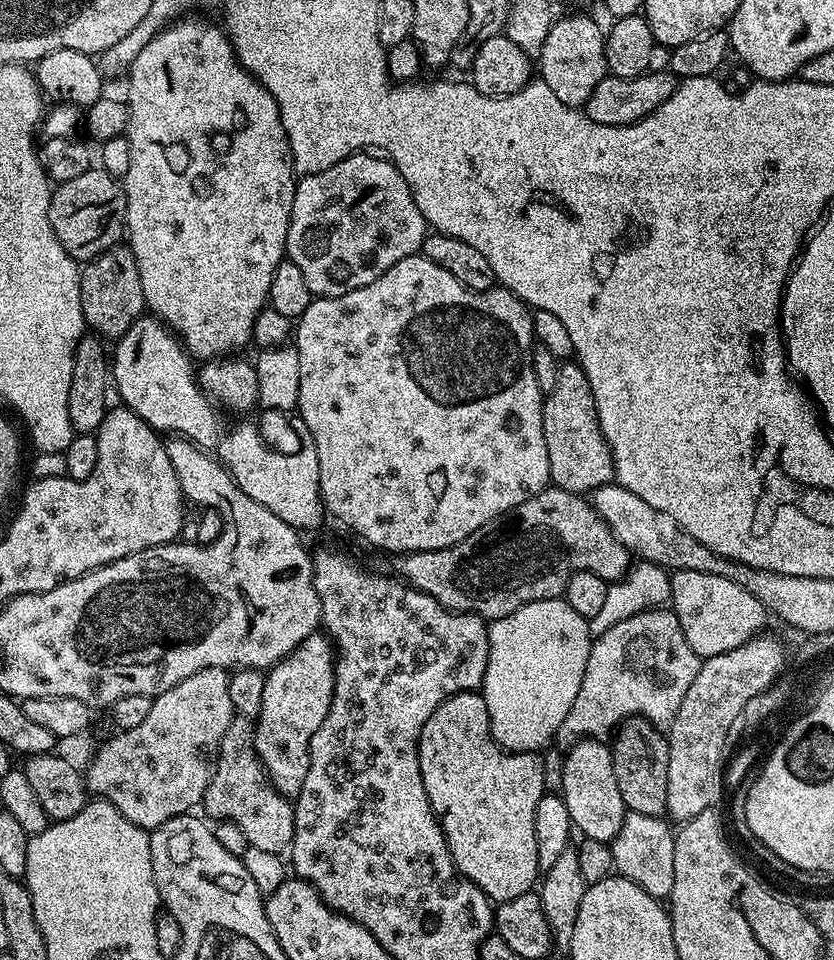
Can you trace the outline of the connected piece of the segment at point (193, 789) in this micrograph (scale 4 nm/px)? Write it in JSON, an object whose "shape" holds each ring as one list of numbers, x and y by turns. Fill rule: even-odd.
{"shape":[[203,668,198,670,198,674,190,674,190,678,186,678,182,682,178,682,170,690,166,690,160,696,155,697,150,706,150,714,146,714,144,721,139,726,134,726,134,730,126,730,125,732,117,731,116,736,112,736,100,749,96,752,96,757,88,764,88,772,86,768,86,788,93,797,109,800,117,810,124,815,127,820,134,822,139,828,145,830,155,830,164,825,168,820,173,820,176,816,186,816,193,811,192,808,201,803,204,799,204,792,208,789,208,784,212,780,212,769,214,767,214,757,216,751,220,748,222,742,222,734,226,734,226,726,230,726,234,709,230,702,230,690,228,689,229,673,223,668]]}

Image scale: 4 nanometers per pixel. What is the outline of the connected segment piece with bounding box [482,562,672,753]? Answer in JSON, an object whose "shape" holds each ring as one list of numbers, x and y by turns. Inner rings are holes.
{"shape":[[636,562,629,567,621,580,613,580,606,590,606,599,599,613,587,620,576,613,564,598,554,600,535,600,506,618,498,618,488,624,490,654,482,685,484,708,488,711,488,721,492,727,492,737,501,748,510,752,541,751,543,744,552,744,556,731,562,726,574,698,578,695,578,686,582,686,582,674,586,674,586,658,594,637,601,636,610,626,634,618,634,614,651,612,653,608,663,608,672,599,672,577,669,569,661,564]]}

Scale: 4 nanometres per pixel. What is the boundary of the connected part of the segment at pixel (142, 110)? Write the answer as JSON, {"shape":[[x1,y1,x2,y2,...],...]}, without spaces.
{"shape":[[185,22,170,26,160,32,153,38,141,52,134,58,134,62,130,65,132,72,128,76,128,96,126,95,126,103,128,106,128,130,127,137,130,142,130,170,126,170,126,174,122,177,122,187,124,197,126,198,126,206,128,207,128,219,126,221,126,244,131,248,134,258,136,259,136,269,140,275,142,282,142,294,144,295,144,303,147,311,153,317,159,318,175,335,178,337,180,344,189,357,195,358,197,361,207,362,213,358,224,358,229,354,236,354,239,348,249,347,252,339,252,327,258,318,258,314,268,303,268,291,270,290,270,278,274,278,274,270,280,265,281,260,285,259,286,249,288,246,288,227,290,226,290,214,294,206,294,194,296,193,297,177,294,175,292,167,292,152,288,148,288,139,286,138,286,130,282,126,282,118,280,111,276,105,276,100,269,92,260,85,249,72,241,67,232,50,231,44,224,34,216,27,211,28,208,24,184,24]]}

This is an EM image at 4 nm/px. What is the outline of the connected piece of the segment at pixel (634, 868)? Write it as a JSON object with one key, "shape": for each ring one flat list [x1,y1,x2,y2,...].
{"shape":[[625,811,618,834,610,841,615,871,646,890,646,894,657,898,671,897,674,890,675,841,673,825,667,819]]}

